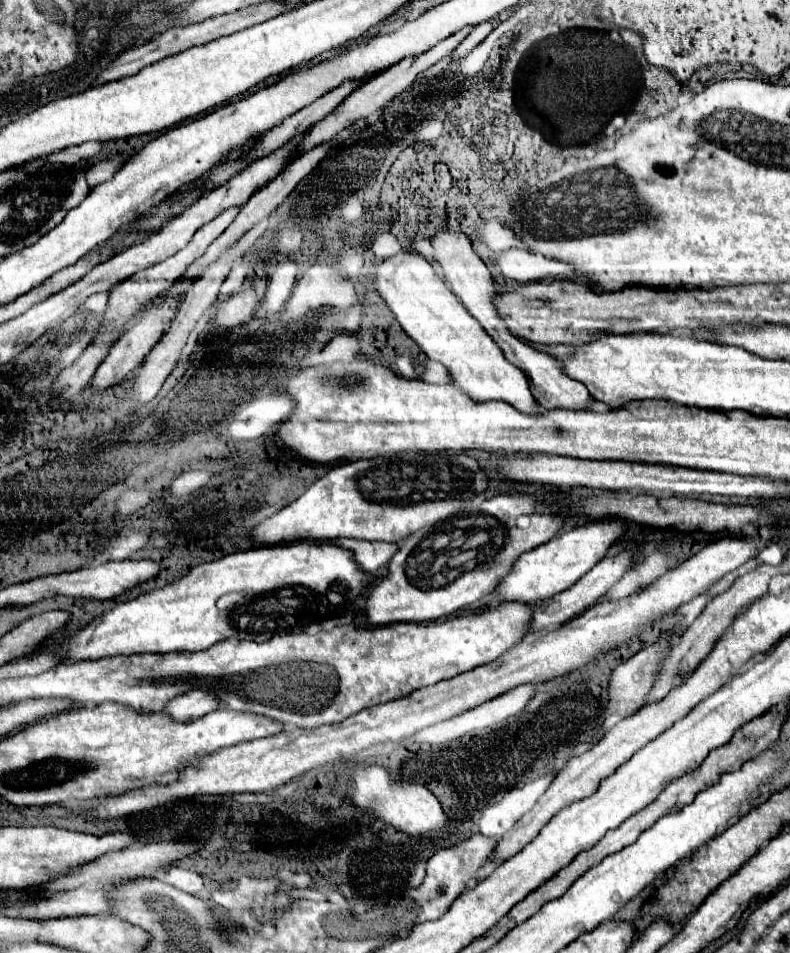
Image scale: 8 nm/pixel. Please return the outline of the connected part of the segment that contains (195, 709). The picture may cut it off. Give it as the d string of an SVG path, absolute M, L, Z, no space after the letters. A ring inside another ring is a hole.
M189 690L187 694L175 696L171 702L167 702L165 712L175 722L193 722L217 708L219 700L213 694L207 694L203 690Z

